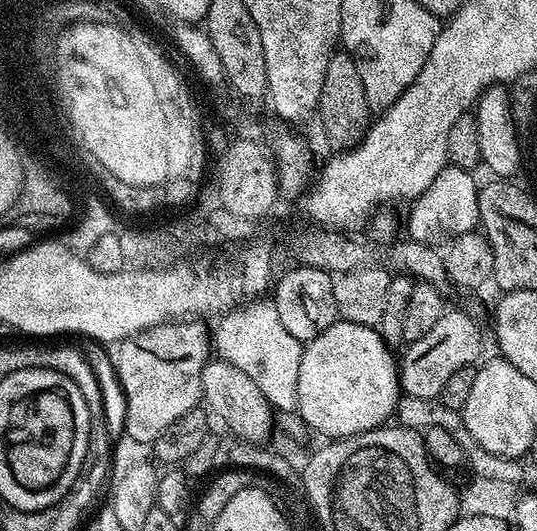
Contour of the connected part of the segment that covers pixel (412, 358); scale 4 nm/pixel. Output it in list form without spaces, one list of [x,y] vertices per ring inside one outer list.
[[[448,308],[442,320],[438,320],[438,324],[434,324],[434,328],[430,328],[422,340],[407,343],[404,352],[404,359],[401,357],[398,362],[401,391],[410,397],[439,399],[442,384],[446,384],[447,378],[458,372],[458,368],[471,366],[477,361],[475,358],[480,354],[480,330],[470,315]]]

